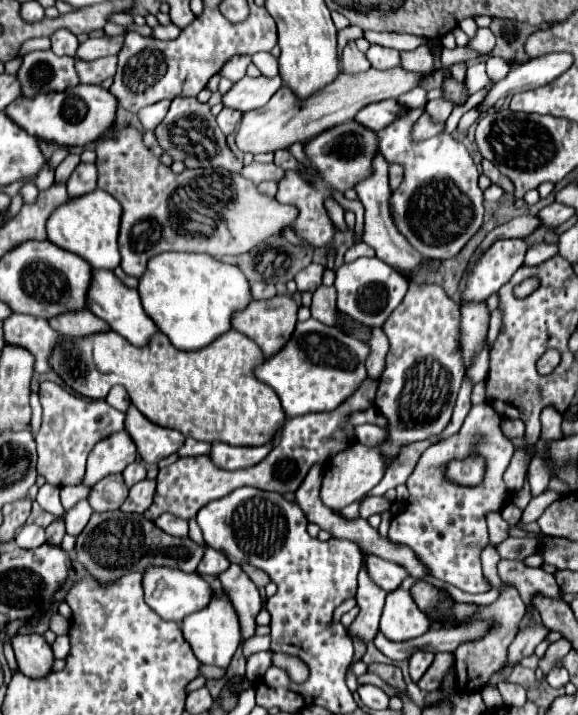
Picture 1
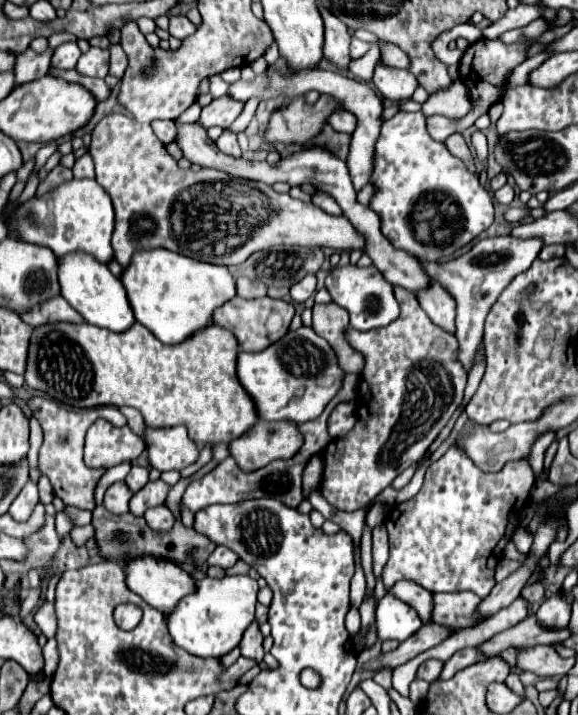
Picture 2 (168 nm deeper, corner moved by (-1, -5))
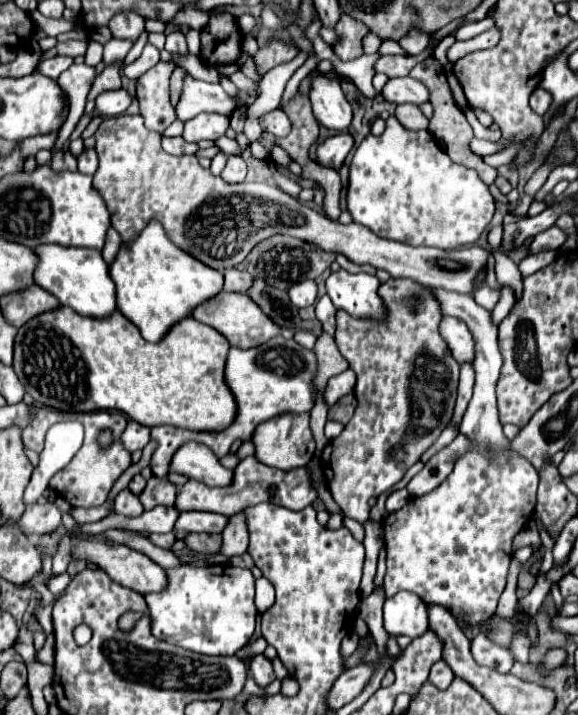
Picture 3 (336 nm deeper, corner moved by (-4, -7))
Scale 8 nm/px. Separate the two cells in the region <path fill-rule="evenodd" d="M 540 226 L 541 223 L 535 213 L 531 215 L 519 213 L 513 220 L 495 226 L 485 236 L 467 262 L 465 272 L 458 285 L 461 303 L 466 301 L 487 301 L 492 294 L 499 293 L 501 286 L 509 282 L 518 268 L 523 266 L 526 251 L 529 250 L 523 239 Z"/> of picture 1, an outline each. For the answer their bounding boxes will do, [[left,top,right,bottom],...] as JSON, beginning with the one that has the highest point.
[[458,213,541,295],[461,238,526,303]]

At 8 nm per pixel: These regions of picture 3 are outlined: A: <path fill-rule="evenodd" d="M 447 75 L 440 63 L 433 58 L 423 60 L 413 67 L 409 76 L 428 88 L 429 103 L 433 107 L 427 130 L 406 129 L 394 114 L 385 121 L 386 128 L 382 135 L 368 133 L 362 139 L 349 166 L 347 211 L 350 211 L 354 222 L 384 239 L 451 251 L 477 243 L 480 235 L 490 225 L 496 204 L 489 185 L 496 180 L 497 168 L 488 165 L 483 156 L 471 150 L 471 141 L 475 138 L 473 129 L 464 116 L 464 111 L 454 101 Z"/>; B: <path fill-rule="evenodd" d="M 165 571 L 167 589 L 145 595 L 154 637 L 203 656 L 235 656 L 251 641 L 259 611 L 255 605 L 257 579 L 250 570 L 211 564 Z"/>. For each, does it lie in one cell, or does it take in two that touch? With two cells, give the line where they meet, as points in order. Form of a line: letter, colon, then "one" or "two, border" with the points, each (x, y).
A: two, border (428, 129), (452, 160), (473, 168), (488, 186)
B: one

